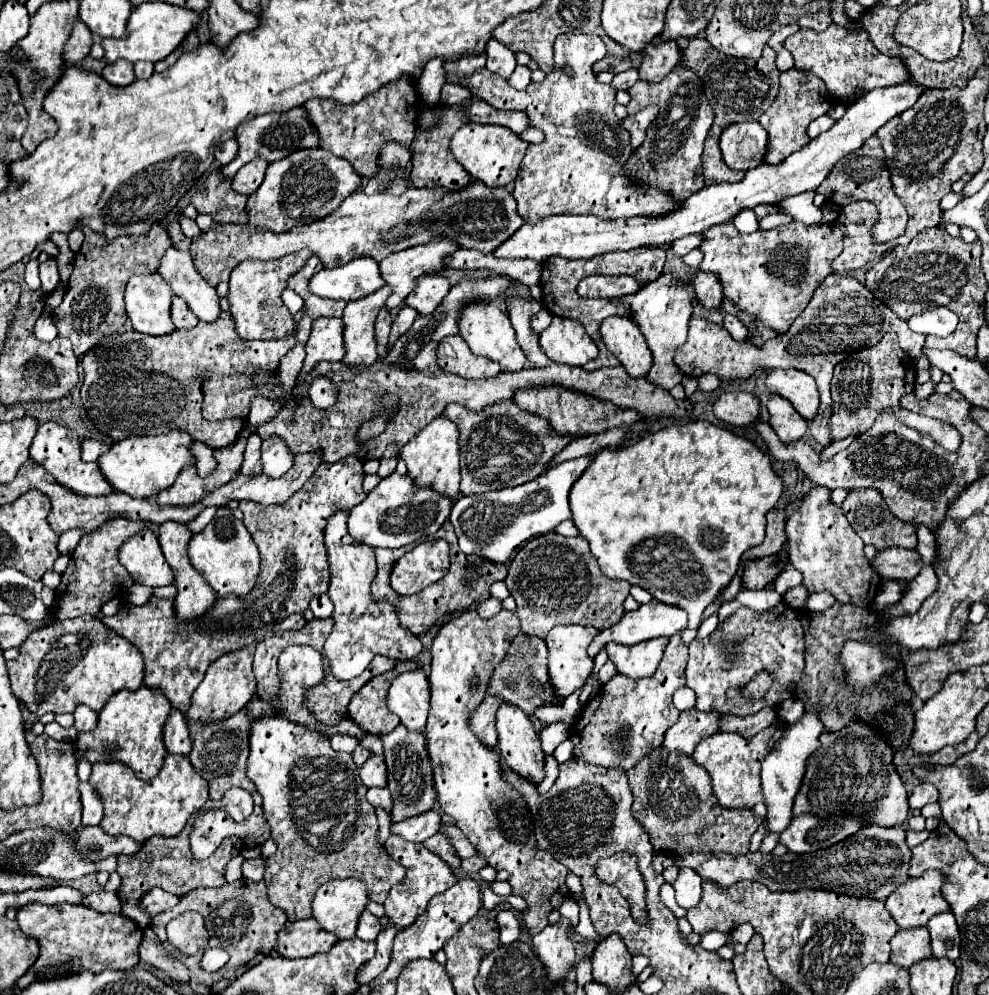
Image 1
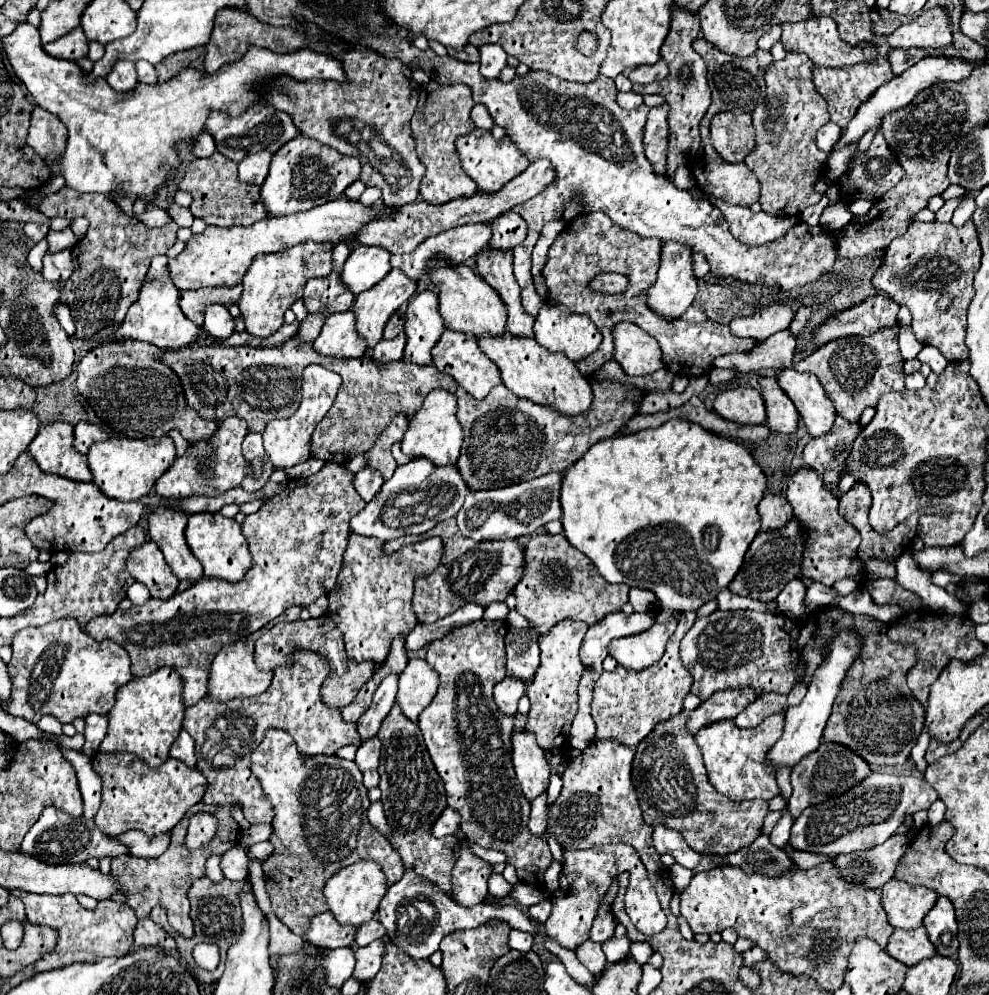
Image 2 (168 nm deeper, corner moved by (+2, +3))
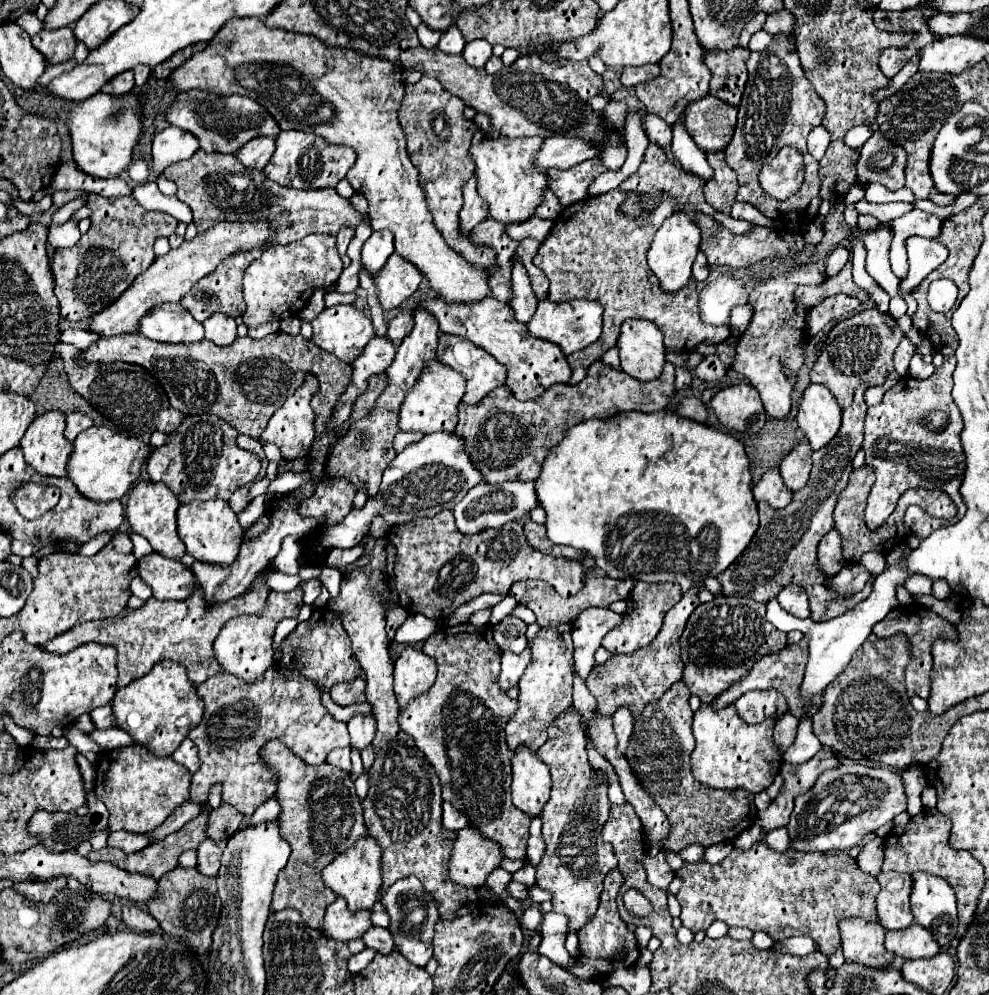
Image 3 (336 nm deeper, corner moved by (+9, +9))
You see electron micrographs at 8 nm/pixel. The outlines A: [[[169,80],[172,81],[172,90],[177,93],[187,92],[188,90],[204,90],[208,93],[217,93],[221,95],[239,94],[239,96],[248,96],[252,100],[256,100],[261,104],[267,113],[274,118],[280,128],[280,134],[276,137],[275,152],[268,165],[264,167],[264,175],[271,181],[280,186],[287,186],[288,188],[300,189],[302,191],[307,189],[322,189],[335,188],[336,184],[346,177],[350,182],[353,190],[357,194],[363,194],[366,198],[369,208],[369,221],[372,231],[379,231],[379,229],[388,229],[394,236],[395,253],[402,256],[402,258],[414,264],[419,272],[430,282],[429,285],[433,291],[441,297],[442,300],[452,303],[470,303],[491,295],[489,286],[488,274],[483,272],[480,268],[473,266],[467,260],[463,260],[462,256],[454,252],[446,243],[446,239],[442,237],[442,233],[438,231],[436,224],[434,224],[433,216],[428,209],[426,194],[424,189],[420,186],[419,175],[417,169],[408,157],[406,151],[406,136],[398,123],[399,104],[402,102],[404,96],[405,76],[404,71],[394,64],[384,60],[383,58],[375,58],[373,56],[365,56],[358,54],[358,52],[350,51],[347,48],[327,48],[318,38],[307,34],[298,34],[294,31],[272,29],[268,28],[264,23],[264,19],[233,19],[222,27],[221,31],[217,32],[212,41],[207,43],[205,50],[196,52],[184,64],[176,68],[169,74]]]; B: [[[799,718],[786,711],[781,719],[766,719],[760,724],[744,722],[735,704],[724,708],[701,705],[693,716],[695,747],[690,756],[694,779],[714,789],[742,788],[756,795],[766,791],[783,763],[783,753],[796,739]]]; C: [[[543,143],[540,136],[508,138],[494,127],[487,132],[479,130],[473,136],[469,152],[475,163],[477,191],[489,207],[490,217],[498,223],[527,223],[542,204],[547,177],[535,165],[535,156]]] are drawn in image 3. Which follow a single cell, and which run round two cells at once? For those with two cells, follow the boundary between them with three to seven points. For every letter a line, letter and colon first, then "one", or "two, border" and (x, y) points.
A: two, border (280, 131), (310, 131), (331, 143), (348, 145), (355, 153), (355, 160), (346, 176)
B: two, border (775, 721), (773, 727), (774, 740), (782, 753)
C: one

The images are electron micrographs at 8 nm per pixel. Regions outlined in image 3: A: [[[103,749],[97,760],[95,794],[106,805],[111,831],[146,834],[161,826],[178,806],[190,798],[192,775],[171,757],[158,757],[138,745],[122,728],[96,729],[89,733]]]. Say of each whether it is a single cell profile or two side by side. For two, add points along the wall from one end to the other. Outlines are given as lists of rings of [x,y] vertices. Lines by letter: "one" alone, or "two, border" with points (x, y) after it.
A: two, border (136, 744), (119, 747), (103, 751)

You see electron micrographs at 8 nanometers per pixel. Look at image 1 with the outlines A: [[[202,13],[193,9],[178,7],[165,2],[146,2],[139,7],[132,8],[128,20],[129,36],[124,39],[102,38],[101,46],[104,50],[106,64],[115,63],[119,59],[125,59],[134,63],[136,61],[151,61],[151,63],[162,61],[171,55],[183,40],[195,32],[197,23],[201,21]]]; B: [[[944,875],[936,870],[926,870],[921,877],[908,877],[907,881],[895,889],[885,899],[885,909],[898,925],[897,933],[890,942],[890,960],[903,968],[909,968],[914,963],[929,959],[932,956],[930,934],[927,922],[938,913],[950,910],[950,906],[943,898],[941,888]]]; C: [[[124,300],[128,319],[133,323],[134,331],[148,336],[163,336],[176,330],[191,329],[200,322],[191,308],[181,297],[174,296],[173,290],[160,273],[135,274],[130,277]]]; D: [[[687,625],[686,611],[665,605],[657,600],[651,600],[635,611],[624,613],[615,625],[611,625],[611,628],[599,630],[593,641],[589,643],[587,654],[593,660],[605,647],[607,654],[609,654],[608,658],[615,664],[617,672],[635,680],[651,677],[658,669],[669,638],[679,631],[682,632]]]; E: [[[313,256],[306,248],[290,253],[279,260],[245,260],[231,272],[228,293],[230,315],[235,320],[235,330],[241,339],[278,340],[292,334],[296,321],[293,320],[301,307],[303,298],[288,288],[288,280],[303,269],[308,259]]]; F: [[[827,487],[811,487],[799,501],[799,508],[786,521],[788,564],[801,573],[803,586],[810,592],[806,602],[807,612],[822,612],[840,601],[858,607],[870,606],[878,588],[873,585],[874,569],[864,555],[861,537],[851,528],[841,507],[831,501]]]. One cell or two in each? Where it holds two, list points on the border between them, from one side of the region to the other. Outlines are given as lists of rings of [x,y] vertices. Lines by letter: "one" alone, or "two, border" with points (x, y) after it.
A: one
B: two, border (925, 927), (911, 928), (898, 928)
C: two, border (174, 296), (170, 304), (170, 319), (176, 329)
D: two, border (668, 638), (666, 636), (658, 636), (632, 644), (612, 641), (606, 647)
E: two, border (287, 289), (281, 293), (281, 299), (292, 314)
F: two, border (810, 593), (827, 589), (836, 600)

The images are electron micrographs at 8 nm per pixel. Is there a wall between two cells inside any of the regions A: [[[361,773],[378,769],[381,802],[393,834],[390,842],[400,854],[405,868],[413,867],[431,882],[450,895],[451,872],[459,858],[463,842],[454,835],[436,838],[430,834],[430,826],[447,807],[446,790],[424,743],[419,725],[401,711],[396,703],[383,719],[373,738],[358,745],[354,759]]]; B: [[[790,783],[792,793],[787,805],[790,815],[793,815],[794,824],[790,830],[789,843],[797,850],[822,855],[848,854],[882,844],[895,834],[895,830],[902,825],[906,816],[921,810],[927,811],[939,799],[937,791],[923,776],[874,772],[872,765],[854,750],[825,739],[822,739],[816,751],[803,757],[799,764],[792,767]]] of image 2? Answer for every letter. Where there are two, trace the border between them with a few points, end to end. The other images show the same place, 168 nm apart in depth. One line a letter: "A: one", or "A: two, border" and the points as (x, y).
A: two, border (376, 735), (380, 744), (378, 768)
B: two, border (872, 771), (863, 781), (843, 793), (815, 805), (807, 806), (794, 819)

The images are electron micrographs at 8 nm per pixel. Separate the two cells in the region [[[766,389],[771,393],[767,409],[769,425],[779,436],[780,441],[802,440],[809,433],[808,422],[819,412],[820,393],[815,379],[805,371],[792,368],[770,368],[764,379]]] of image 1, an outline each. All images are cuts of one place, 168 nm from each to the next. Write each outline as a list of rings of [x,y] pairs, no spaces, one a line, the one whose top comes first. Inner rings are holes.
[[[770,368],[764,379],[766,389],[791,402],[795,411],[808,422],[819,412],[820,393],[815,379],[805,371],[792,368]]]
[[[771,394],[768,401],[768,422],[780,441],[792,442],[807,436],[808,421],[795,411],[790,401],[777,394]]]

